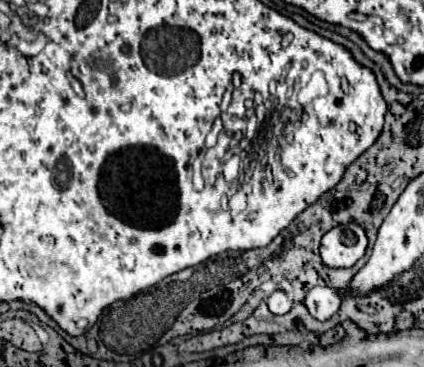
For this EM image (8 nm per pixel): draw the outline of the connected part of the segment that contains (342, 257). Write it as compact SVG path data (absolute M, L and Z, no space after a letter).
M359 224L331 228L321 240L321 258L331 268L351 268L367 250L367 236Z

